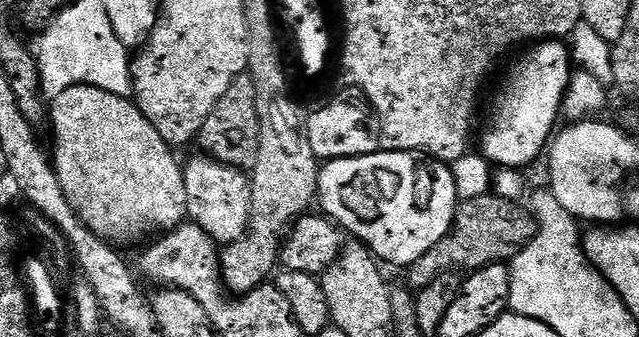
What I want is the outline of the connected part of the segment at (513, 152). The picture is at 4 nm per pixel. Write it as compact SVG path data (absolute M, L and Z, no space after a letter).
M544 40L529 50L532 51L509 72L504 82L504 95L493 104L492 119L484 130L482 154L500 168L523 168L543 150L545 153L557 129L556 121L561 121L562 107L572 84L574 54L563 41Z

